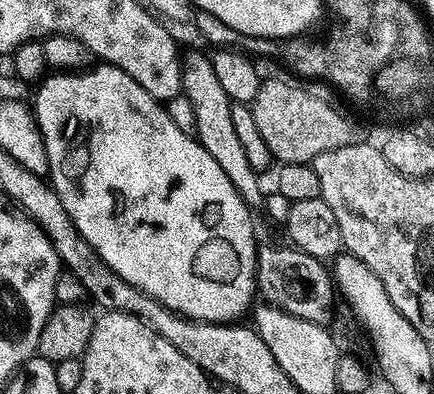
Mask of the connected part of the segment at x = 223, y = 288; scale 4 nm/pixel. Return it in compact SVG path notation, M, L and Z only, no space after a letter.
M102 63L80 74L46 75L40 81L37 90L35 113L49 158L48 179L63 202L63 210L71 214L73 225L79 230L82 238L99 254L101 261L111 270L115 270L119 278L123 278L143 294L155 298L164 308L169 308L179 316L186 316L188 320L227 325L240 321L237 319L248 310L253 295L258 295L259 292L257 279L259 243L257 244L257 236L253 233L250 205L242 198L237 187L233 185L233 179L223 170L223 166L219 166L219 162L215 162L215 158L211 158L211 154L203 150L198 140L183 134L183 130L179 130L179 126L171 122L168 107L162 101L147 94L147 90L143 90L143 86L135 82L135 78L131 78L123 70L114 68L112 64Z

